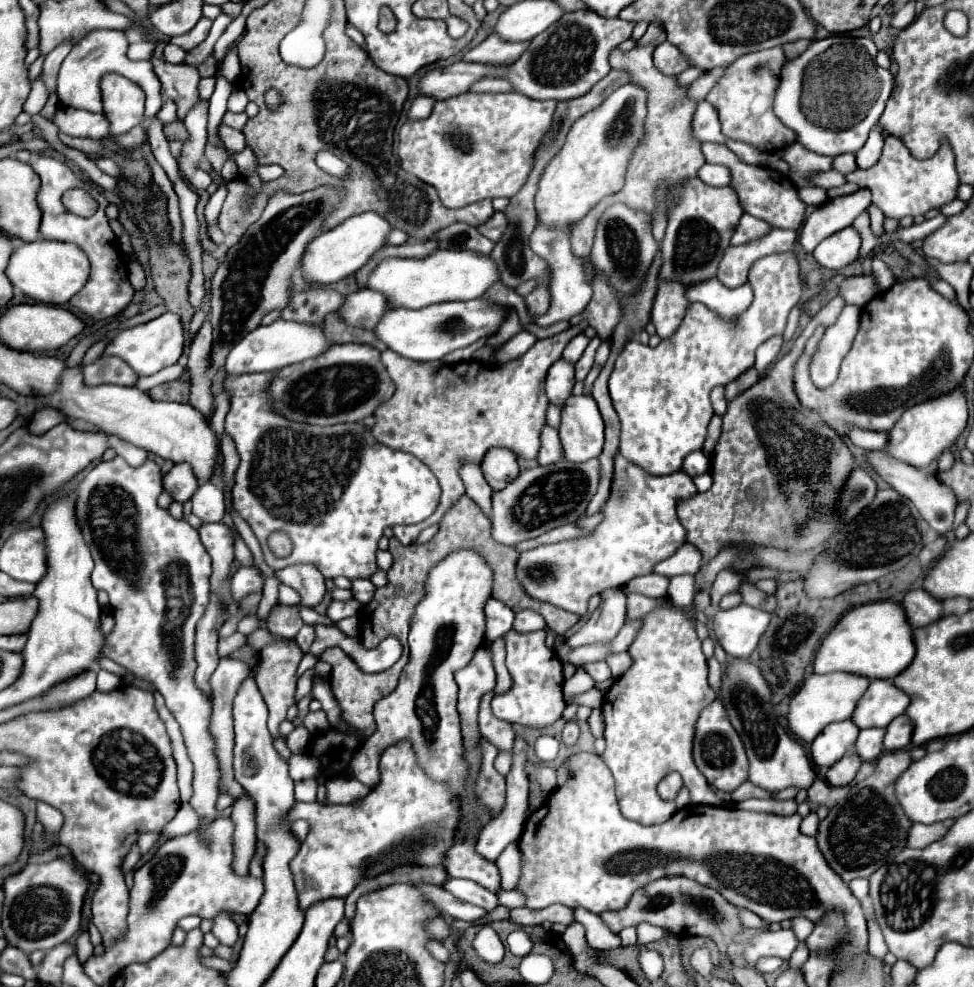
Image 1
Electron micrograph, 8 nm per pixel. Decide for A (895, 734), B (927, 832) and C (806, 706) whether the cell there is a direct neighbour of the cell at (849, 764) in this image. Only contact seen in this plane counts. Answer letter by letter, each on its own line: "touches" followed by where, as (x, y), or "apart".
A: apart
B: apart
C: apart

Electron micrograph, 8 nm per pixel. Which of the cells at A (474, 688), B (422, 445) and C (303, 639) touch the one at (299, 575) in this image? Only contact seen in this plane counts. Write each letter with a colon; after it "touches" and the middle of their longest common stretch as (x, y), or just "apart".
A: apart
B: apart
C: apart

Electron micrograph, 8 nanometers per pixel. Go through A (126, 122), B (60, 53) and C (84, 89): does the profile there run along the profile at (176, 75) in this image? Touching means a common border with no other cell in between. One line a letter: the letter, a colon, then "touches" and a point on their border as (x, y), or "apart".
A: apart
B: apart
C: touches (158, 78)

